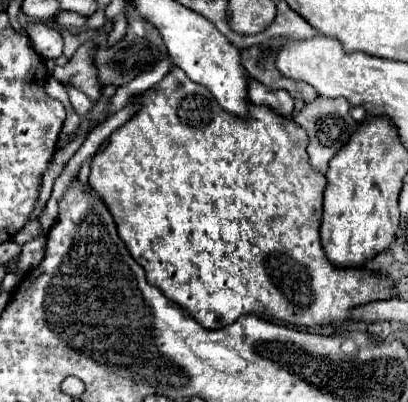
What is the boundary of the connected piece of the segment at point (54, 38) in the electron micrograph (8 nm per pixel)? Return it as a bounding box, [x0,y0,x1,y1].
[27,24,63,58]

